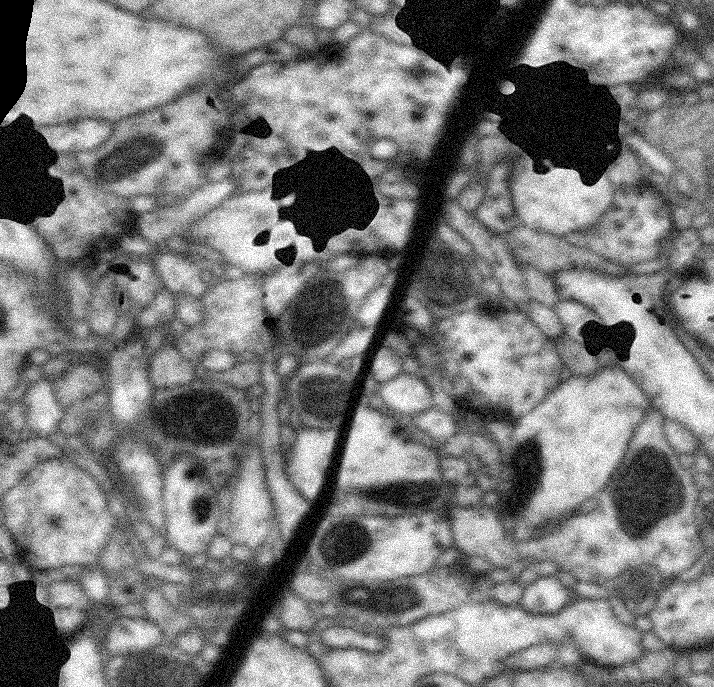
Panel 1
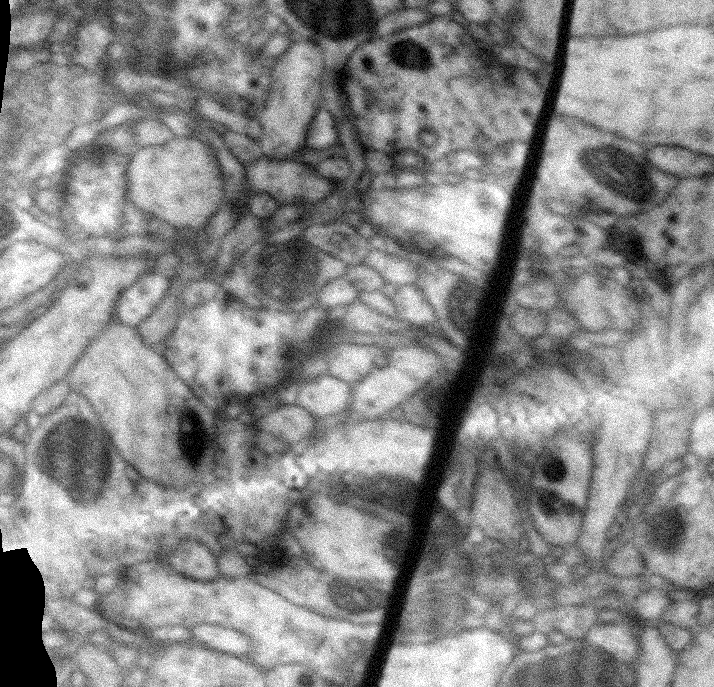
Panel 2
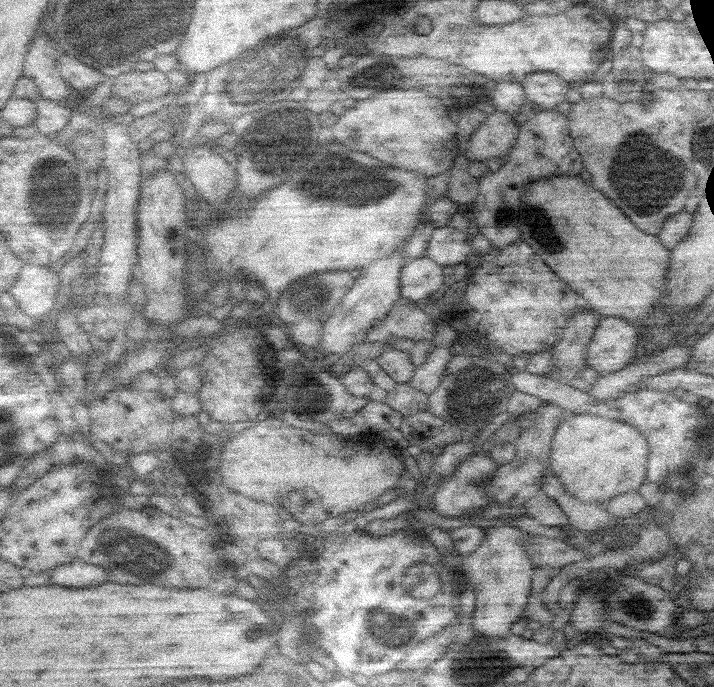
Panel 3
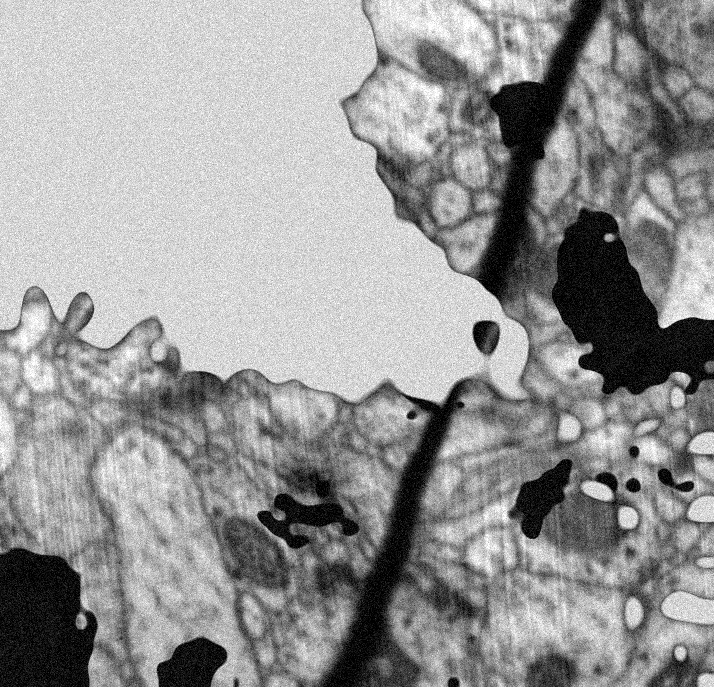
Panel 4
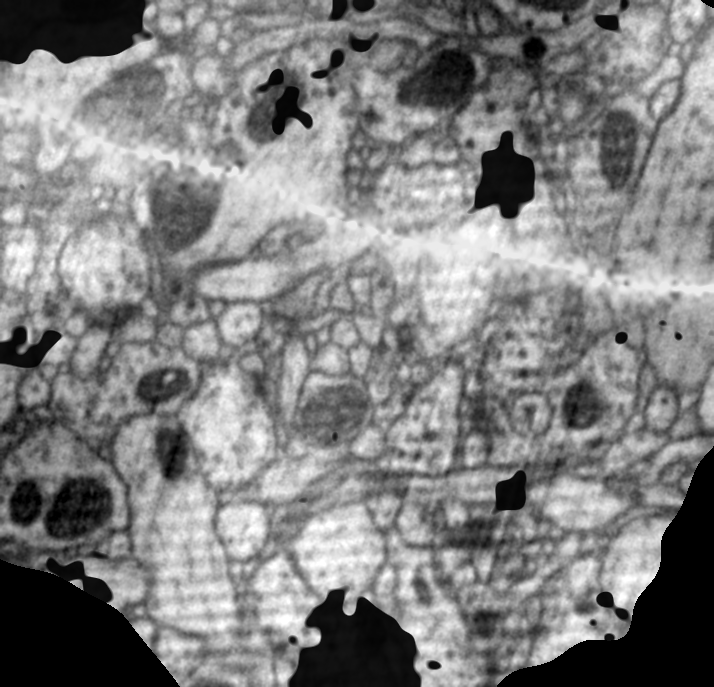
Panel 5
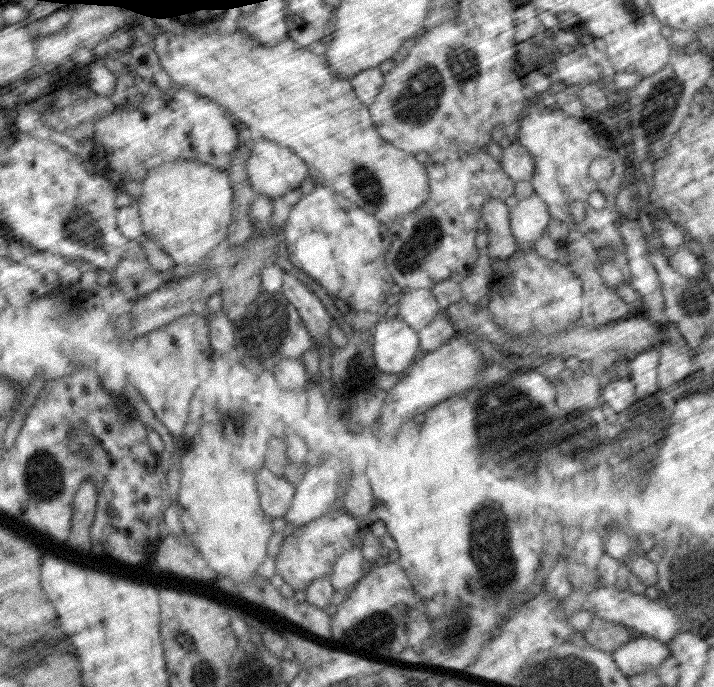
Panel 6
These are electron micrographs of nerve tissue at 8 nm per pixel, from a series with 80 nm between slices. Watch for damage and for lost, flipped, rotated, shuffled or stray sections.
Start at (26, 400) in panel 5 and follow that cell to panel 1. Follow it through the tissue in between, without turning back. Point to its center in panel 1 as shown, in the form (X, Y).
(547, 594)

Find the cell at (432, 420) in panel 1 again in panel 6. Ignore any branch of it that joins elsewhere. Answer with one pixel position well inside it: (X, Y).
(418, 307)

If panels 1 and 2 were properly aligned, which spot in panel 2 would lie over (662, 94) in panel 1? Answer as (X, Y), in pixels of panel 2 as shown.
(100, 62)

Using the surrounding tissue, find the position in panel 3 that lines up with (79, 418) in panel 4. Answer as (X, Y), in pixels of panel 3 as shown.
(305, 676)

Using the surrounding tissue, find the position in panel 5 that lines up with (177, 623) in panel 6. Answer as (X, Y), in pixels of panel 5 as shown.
(614, 189)

